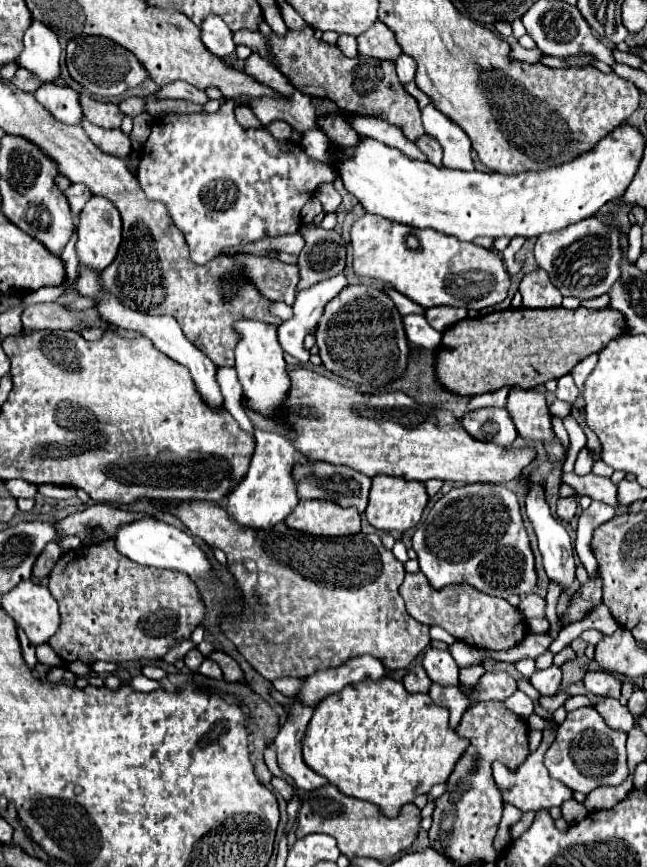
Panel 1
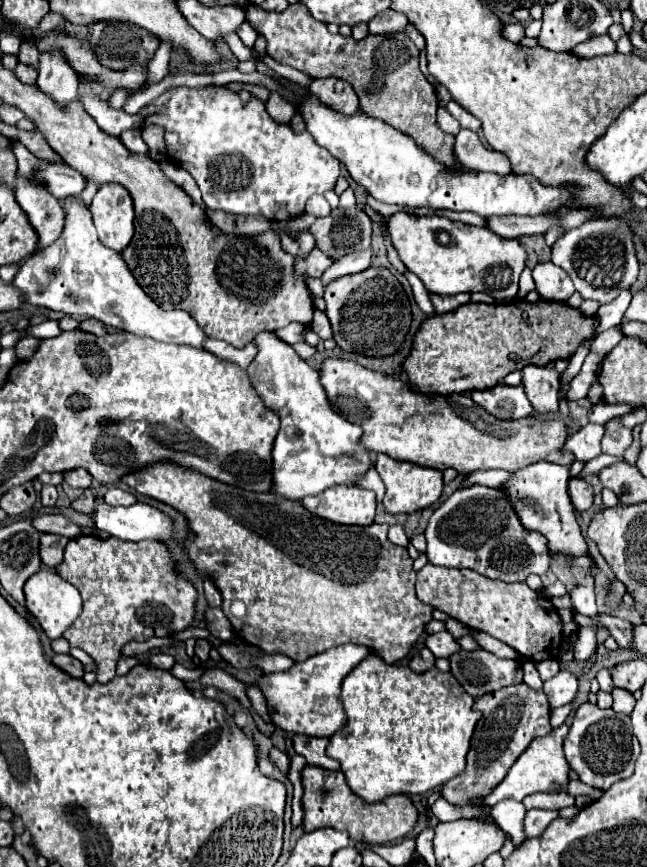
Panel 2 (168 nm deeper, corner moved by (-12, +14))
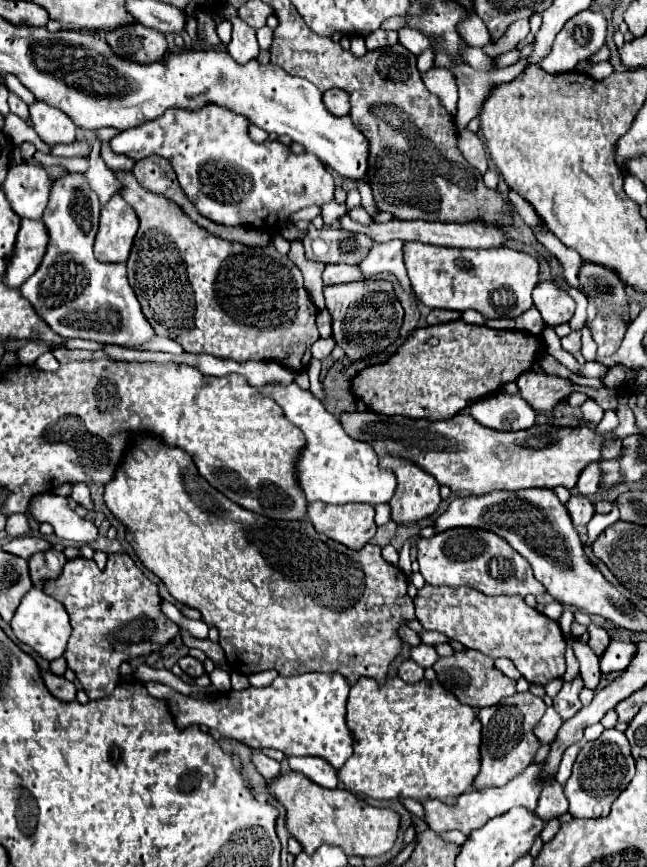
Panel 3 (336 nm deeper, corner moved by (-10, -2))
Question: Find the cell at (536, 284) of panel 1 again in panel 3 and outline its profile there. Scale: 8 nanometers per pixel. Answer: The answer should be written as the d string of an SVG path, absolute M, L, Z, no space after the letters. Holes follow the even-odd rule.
M540 282L538 288L534 288L532 296L534 306L538 308L548 326L566 324L574 316L576 302L566 290L558 288L554 282Z

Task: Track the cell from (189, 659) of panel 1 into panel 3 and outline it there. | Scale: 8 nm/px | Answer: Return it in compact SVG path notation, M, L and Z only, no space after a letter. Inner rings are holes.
M184 656L184 658L180 658L180 660L178 660L178 666L182 668L182 672L186 672L186 674L192 676L192 678L198 678L198 676L204 674L204 666L202 666L202 662L198 662L198 660L192 658L192 656Z

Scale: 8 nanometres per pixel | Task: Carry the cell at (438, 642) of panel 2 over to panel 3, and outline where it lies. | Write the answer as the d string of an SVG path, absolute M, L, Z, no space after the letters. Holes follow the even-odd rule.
M418 644L410 650L410 658L414 658L414 662L422 668L430 668L434 664L434 660L438 660L438 654L434 650L434 646L428 644Z

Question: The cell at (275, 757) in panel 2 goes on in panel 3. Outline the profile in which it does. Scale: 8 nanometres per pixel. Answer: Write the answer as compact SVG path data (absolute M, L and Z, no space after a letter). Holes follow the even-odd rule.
M254 752L254 754L252 754L252 764L256 766L256 770L258 770L266 780L270 780L270 778L274 778L274 776L280 774L280 762L268 758L264 752Z

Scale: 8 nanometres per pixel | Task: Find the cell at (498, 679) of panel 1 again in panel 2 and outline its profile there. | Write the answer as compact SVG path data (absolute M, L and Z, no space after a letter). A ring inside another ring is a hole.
M460 650L450 658L454 678L470 696L484 696L504 686L522 682L522 664L518 660L502 660L486 650Z

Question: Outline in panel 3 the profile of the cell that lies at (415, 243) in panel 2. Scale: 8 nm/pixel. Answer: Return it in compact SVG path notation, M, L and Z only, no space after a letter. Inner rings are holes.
M408 242L404 260L412 292L428 308L478 310L484 318L516 318L532 308L532 290L540 282L538 260L510 248L444 248L422 242Z

